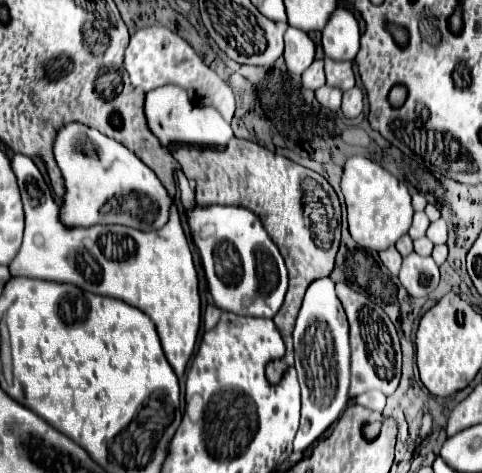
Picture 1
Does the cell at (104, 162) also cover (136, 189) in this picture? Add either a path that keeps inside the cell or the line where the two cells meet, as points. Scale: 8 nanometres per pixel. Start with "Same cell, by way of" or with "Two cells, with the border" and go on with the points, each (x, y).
Same cell, by way of (119, 152)

